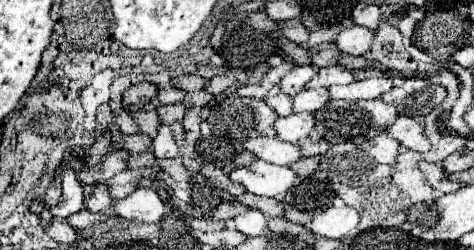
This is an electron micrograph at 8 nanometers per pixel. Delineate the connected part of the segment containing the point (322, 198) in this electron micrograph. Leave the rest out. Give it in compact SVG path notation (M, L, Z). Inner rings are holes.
M319 155L303 157L293 163L291 169L295 169L301 177L301 185L293 189L291 199L285 199L285 217L293 223L307 225L309 217L333 205L337 193L327 175L321 171Z

